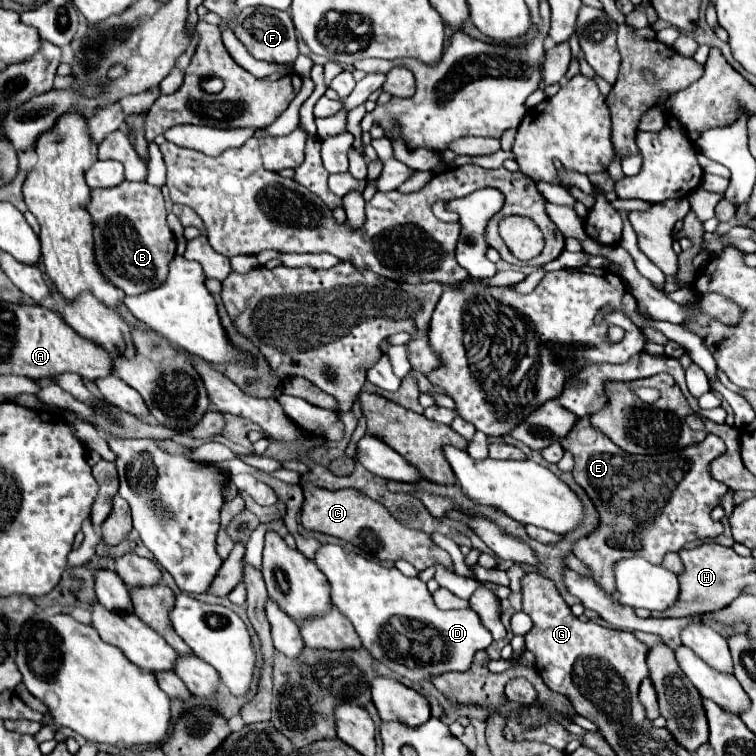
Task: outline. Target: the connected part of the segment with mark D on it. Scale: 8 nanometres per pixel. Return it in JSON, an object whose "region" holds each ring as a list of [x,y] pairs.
{"region":[[[322,545],[314,557],[318,569],[328,577],[332,585],[332,603],[336,609],[350,619],[356,633],[362,639],[362,645],[372,653],[372,657],[384,663],[394,673],[420,683],[430,681],[432,677],[450,673],[450,671],[468,671],[472,665],[472,657],[476,651],[486,649],[492,643],[492,633],[482,625],[476,611],[468,609],[454,609],[454,611],[440,611],[434,605],[426,583],[418,577],[406,577],[396,567],[382,567],[376,561],[364,559],[362,555],[354,555],[340,545]]]}

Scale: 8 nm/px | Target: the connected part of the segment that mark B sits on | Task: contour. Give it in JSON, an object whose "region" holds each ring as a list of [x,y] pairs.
{"region":[[[122,181],[114,189],[92,189],[88,211],[94,219],[94,249],[102,273],[126,295],[140,295],[160,287],[168,277],[174,235],[166,225],[162,191],[146,181]]]}

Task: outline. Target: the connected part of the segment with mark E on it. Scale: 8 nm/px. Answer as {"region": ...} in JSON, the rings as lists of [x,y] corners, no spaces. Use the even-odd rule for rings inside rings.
{"region":[[[582,417],[582,419],[580,419],[580,421],[578,421],[578,423],[576,423],[576,425],[574,425],[574,429],[572,429],[572,433],[568,433],[568,435],[570,435],[570,437],[566,437],[566,439],[562,439],[562,443],[560,443],[560,445],[562,445],[562,447],[564,447],[564,449],[568,449],[568,451],[570,451],[570,453],[572,453],[572,455],[574,455],[574,469],[572,469],[572,475],[574,475],[574,479],[576,479],[576,483],[578,483],[578,485],[582,485],[582,487],[584,487],[584,489],[586,489],[586,493],[588,493],[588,495],[590,495],[590,497],[592,497],[592,501],[594,501],[594,505],[596,505],[596,509],[598,509],[598,513],[600,513],[600,527],[598,527],[598,531],[596,531],[596,533],[592,533],[592,535],[590,535],[590,537],[584,537],[584,539],[580,539],[580,541],[576,541],[576,543],[574,543],[574,555],[576,555],[576,557],[580,557],[580,561],[584,561],[584,563],[586,563],[586,565],[588,565],[588,567],[590,567],[590,569],[592,569],[592,579],[594,579],[594,581],[596,581],[596,583],[598,583],[598,585],[600,585],[600,587],[602,587],[602,589],[604,589],[604,591],[608,591],[608,593],[614,593],[614,589],[616,589],[616,587],[614,587],[614,583],[612,583],[612,565],[616,565],[616,561],[622,561],[622,559],[624,559],[624,557],[644,557],[644,527],[662,527],[662,531],[660,531],[660,533],[664,533],[664,535],[660,535],[660,541],[664,541],[664,543],[666,543],[666,547],[668,547],[668,549],[672,549],[672,551],[680,551],[680,549],[682,549],[682,547],[684,547],[684,543],[688,543],[688,541],[696,541],[696,539],[706,539],[706,537],[718,537],[718,535],[720,535],[720,533],[722,533],[722,523],[718,523],[718,521],[712,521],[712,519],[710,519],[710,511],[712,511],[712,509],[714,509],[714,507],[716,507],[716,505],[718,505],[718,497],[720,497],[720,495],[724,495],[724,493],[726,493],[726,491],[728,491],[728,487],[726,487],[726,485],[724,485],[724,483],[720,483],[720,481],[716,481],[716,479],[712,479],[712,477],[710,477],[710,471],[708,471],[708,463],[710,463],[710,461],[712,461],[712,459],[716,459],[716,457],[718,457],[718,455],[722,455],[722,453],[724,453],[724,449],[726,449],[726,445],[724,445],[724,441],[720,441],[720,437],[716,437],[716,435],[706,435],[706,439],[704,439],[704,441],[702,441],[702,443],[698,443],[698,445],[690,445],[690,447],[688,447],[688,449],[680,449],[680,451],[672,451],[672,453],[660,453],[660,455],[630,455],[630,453],[626,453],[626,451],[624,451],[624,449],[620,449],[620,447],[618,447],[618,445],[614,445],[614,443],[612,443],[612,441],[610,441],[610,439],[608,439],[608,437],[606,437],[606,435],[604,435],[604,433],[602,433],[602,431],[598,431],[598,429],[594,429],[594,427],[592,427],[592,425],[590,425],[590,421],[588,421],[588,417]],[[658,499],[666,499],[666,503],[668,503],[668,507],[666,507],[666,509],[662,509],[662,511],[660,511],[660,507],[656,507],[656,505],[658,505],[658,503],[652,503],[652,501],[658,501]]]}

